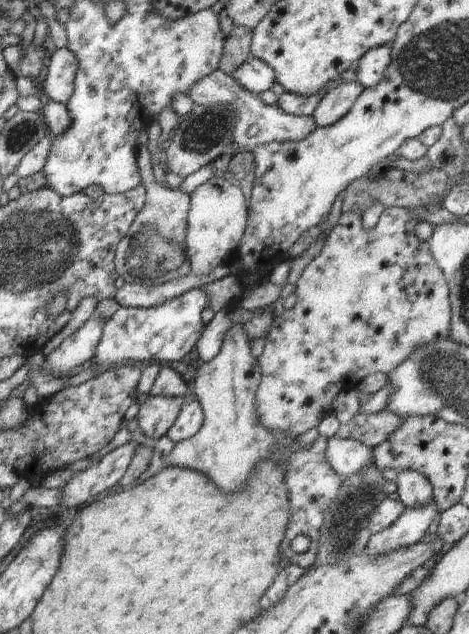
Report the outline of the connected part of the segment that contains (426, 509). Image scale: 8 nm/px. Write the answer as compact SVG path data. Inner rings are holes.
M434 501L421 508L405 507L401 516L390 527L371 534L365 547L367 555L375 558L420 542L430 523L438 519L439 515L440 511Z

